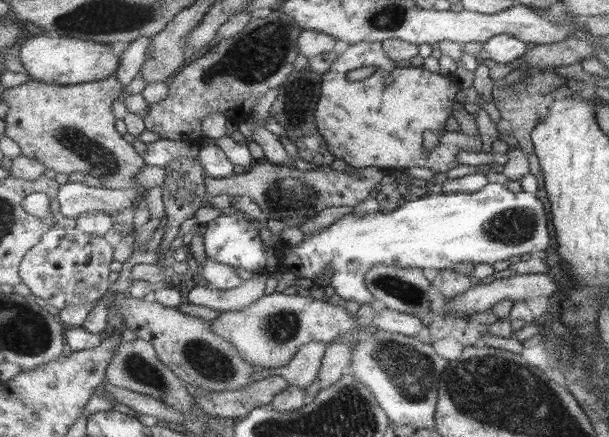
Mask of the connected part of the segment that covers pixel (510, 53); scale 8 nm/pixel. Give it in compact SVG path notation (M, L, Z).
M499 34L482 43L477 59L488 64L508 64L526 52L528 45L516 37Z

